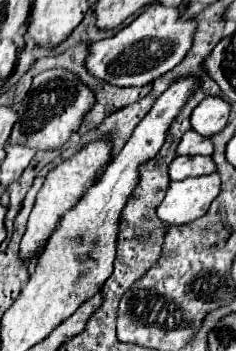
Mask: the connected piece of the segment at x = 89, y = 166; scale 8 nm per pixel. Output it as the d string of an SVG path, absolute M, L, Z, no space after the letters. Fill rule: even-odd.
M108 140L92 142L84 150L76 152L72 158L68 158L66 162L62 162L60 166L56 166L46 176L46 182L44 182L42 190L38 192L34 210L32 210L32 214L28 218L26 234L22 236L22 244L20 244L20 256L22 258L32 258L34 254L38 254L44 248L44 244L48 242L52 230L56 228L58 220L62 218L62 214L66 210L70 210L78 202L78 198L88 190L88 186L92 182L96 182L96 178L100 174L100 166L104 166L110 160L110 148L112 148L112 144Z

